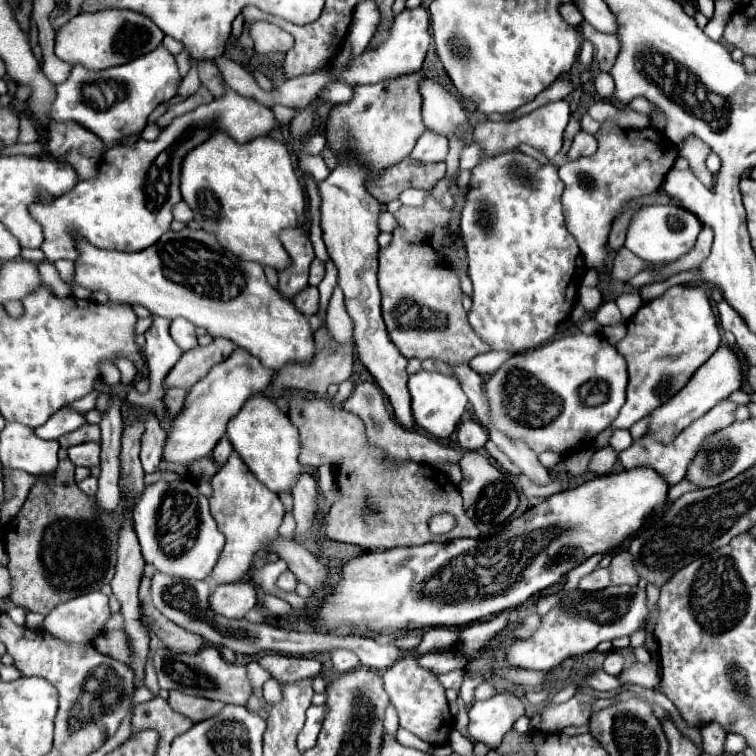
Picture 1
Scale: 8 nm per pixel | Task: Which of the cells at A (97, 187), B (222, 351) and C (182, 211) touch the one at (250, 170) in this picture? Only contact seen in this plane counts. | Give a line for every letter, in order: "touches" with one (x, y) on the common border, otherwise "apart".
A: touches (206, 140)
B: apart
C: touches (189, 207)

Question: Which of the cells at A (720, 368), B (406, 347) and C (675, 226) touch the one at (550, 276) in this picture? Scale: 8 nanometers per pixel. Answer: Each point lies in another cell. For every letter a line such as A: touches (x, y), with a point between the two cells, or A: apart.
A: apart
B: touches (477, 333)
C: apart

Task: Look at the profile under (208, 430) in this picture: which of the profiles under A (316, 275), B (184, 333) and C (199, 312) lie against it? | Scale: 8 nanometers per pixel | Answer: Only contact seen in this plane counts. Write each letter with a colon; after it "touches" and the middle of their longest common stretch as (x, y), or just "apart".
A: apart
B: apart
C: touches (256, 357)

